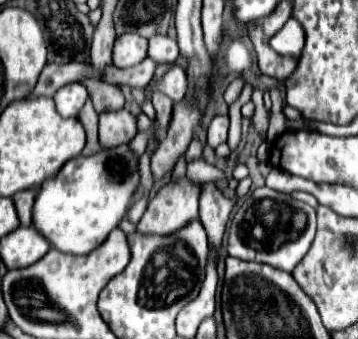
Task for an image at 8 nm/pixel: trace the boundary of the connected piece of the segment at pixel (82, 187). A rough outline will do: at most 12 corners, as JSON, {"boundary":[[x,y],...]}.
{"boundary":[[126,144],[68,160],[36,194],[32,226],[88,254],[138,186]]}

